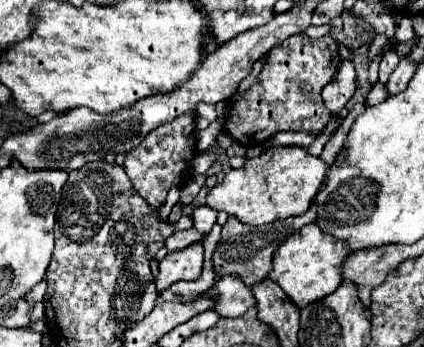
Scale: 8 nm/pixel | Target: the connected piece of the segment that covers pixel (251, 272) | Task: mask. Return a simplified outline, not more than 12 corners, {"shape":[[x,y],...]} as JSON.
{"shape":[[229,216],[213,266],[249,286],[273,268],[275,250],[317,220],[303,216],[245,226]]}

